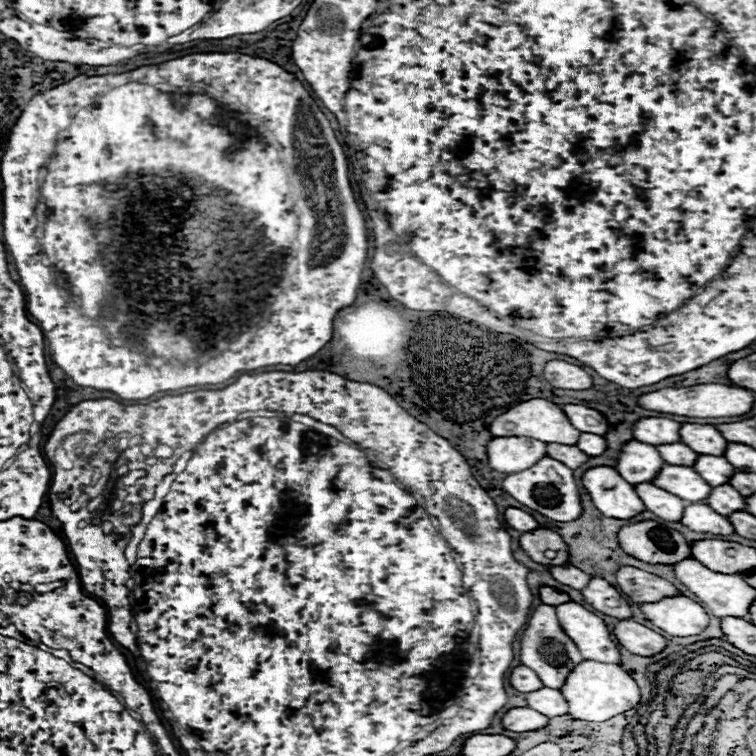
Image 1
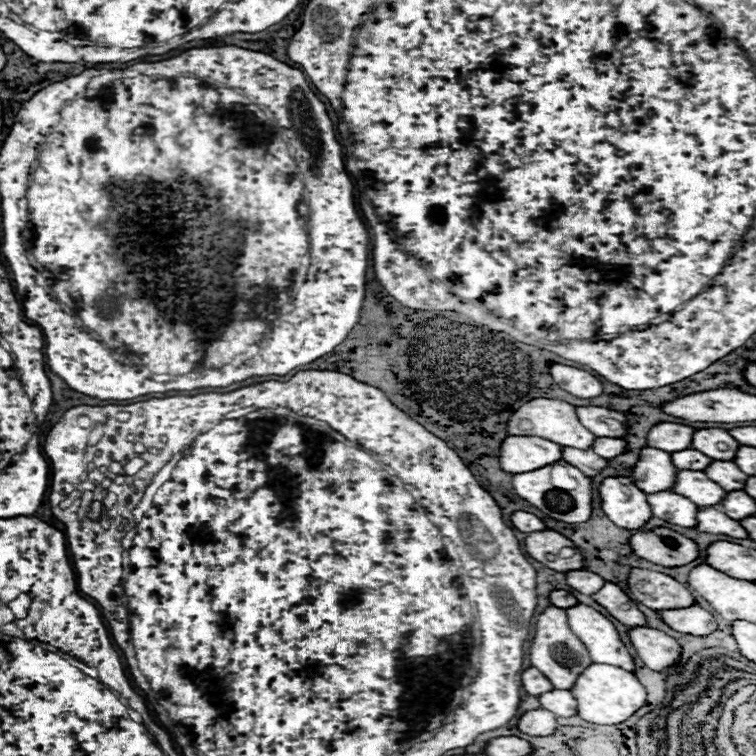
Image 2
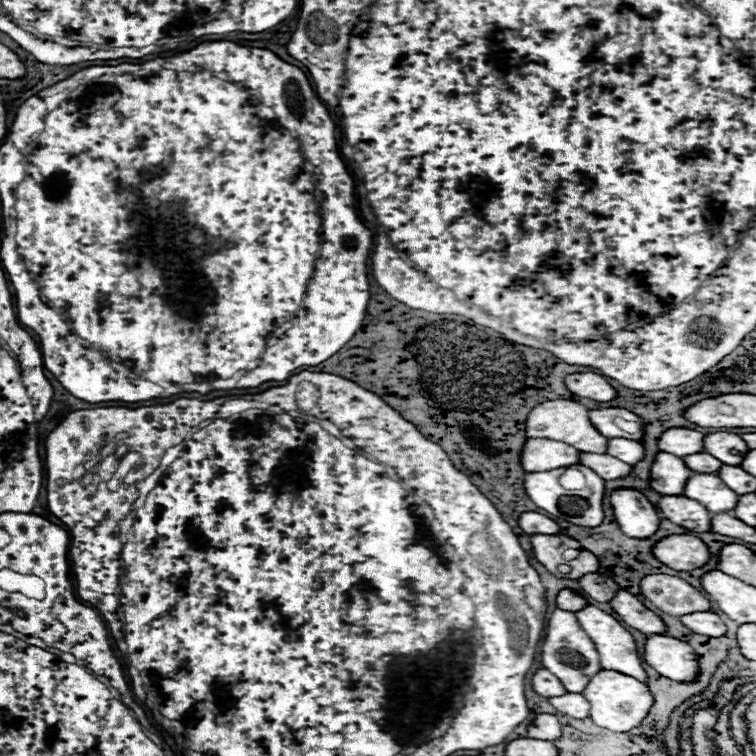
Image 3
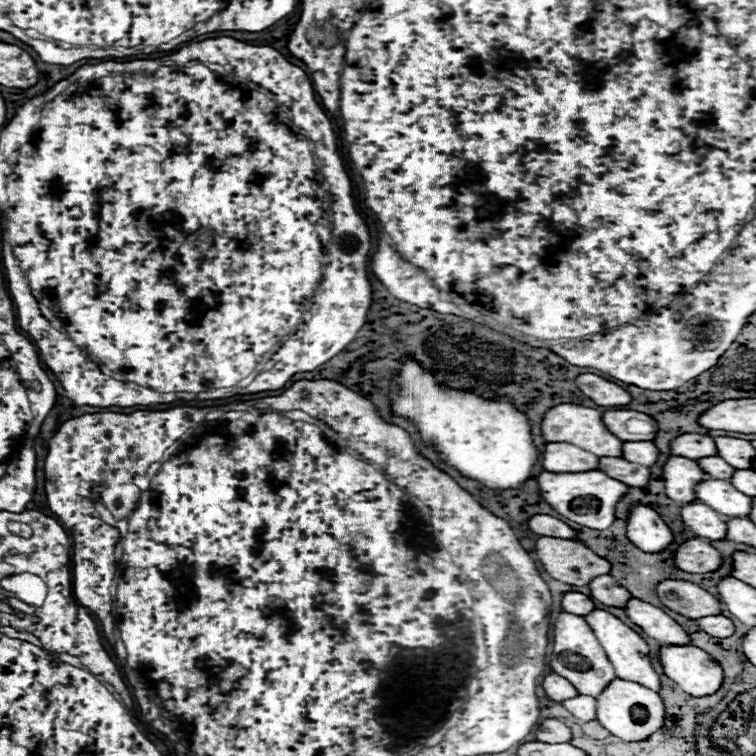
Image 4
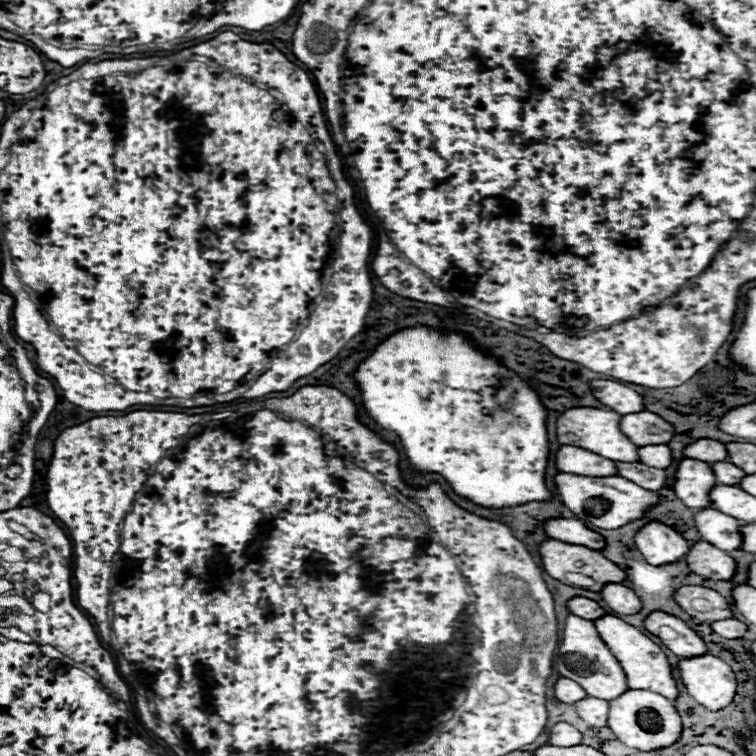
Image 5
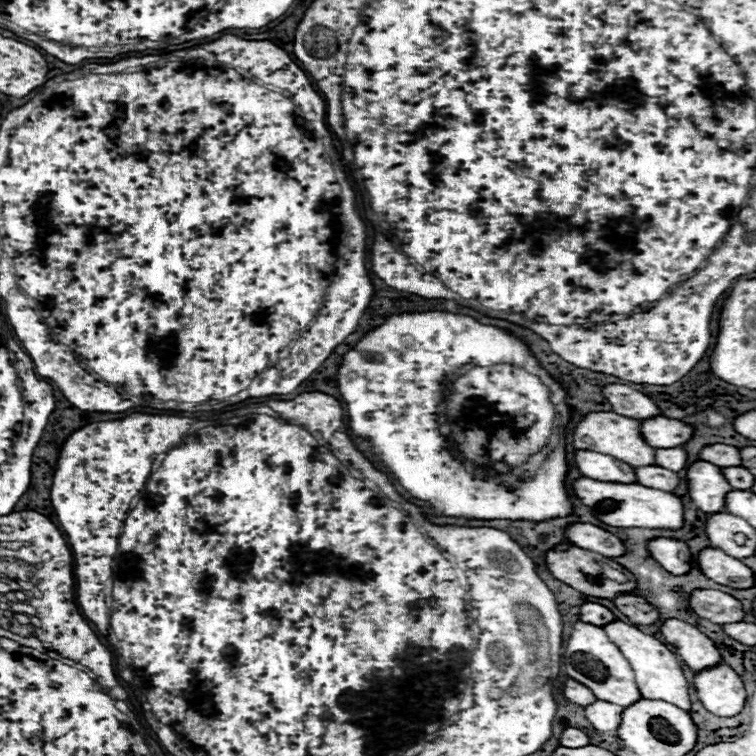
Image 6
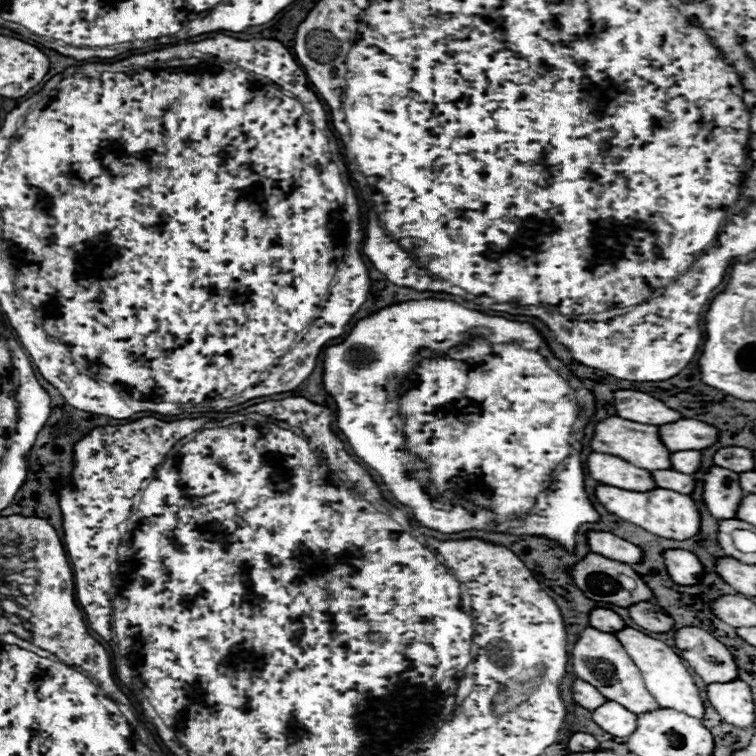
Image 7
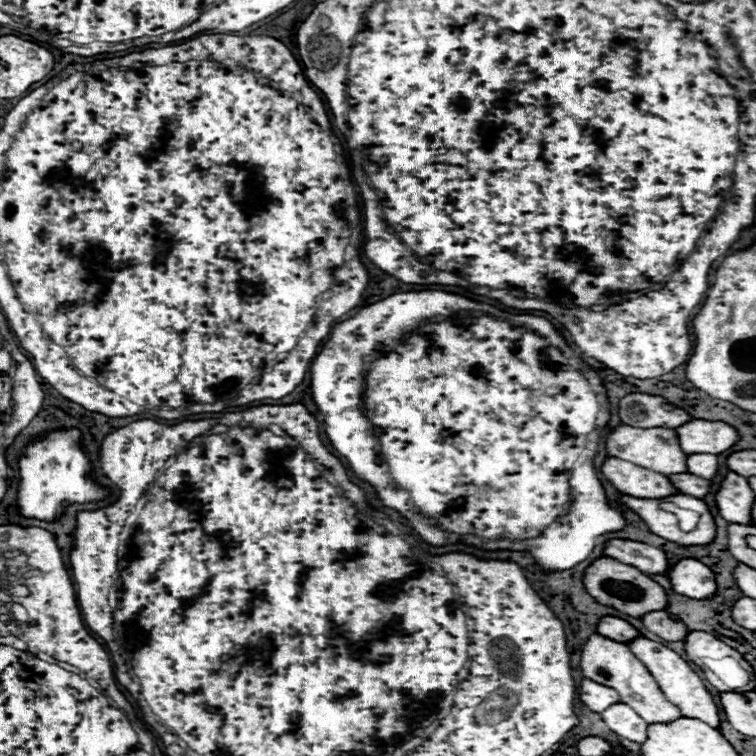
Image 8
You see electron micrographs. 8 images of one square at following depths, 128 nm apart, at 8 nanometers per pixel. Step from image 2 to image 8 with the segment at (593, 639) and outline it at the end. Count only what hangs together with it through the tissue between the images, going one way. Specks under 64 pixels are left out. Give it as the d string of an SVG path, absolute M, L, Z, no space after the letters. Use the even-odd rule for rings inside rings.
M636 638L636 642L630 642L628 648L650 670L650 674L654 674L664 696L670 702L676 702L676 706L682 708L682 714L686 718L696 718L696 720L706 722L712 728L720 728L720 716L718 716L718 706L714 702L714 696L708 692L708 688L704 686L700 676L688 666L688 662L684 658L680 658L670 648L654 642L654 640L648 640L648 638Z

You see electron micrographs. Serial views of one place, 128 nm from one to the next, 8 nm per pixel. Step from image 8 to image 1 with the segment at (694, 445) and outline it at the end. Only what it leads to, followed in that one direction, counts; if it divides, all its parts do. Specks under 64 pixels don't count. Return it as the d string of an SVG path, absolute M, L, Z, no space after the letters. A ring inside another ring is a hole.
M566 404L566 406L562 406L562 410L566 412L572 426L578 428L580 432L604 436L606 430L608 430L608 422L606 422L604 414L600 414L594 408L586 408L586 406L580 406L580 404Z

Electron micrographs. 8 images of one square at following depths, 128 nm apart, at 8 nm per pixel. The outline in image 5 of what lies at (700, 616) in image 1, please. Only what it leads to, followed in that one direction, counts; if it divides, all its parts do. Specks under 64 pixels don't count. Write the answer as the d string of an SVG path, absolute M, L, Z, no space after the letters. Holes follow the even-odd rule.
M730 618L730 620L718 620L714 624L710 624L712 630L716 634L722 634L724 638L742 638L746 632L748 632L748 626L736 618Z

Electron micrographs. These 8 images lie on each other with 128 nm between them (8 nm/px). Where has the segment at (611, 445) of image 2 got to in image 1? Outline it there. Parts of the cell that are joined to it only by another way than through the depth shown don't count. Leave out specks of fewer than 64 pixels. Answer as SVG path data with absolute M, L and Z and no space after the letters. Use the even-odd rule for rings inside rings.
M582 434L578 444L576 444L582 452L590 454L590 456L600 456L604 450L606 450L606 440L604 436L598 436L598 434Z

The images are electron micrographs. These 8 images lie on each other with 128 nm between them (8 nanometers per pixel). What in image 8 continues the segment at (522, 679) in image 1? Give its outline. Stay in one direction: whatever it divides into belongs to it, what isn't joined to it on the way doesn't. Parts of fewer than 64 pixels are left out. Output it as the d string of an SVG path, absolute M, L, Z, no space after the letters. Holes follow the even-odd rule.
M584 678L580 682L580 700L592 710L592 712L604 712L612 704L620 702L620 696L614 688L608 688L604 684L598 684L594 680Z

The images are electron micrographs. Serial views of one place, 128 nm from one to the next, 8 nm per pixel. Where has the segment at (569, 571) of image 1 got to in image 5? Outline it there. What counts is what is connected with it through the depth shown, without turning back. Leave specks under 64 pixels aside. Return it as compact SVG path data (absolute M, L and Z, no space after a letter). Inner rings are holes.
M610 584L610 586L604 586L602 590L602 598L604 602L620 612L620 614L638 614L642 610L642 602L640 598L626 586L622 584Z

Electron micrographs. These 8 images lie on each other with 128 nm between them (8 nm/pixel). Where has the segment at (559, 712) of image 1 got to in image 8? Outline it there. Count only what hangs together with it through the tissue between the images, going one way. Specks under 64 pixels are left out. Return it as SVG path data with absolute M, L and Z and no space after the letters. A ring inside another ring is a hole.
M618 702L618 704L610 706L610 710L604 710L600 716L614 734L618 734L626 740L632 740L636 744L646 742L648 724L624 702Z

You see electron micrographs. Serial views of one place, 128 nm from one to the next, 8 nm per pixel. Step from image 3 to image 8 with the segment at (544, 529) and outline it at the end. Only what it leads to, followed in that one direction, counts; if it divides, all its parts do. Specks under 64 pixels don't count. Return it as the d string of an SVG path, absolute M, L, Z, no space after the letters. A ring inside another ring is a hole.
M610 540L606 542L604 556L610 556L622 564L630 564L644 574L666 574L670 564L666 552L634 540Z

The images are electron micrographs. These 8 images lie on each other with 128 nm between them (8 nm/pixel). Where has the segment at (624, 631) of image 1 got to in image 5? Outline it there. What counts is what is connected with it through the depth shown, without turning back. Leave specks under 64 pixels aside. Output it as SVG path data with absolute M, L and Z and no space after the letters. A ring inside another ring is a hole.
M704 654L702 658L680 660L678 668L688 694L706 710L718 712L732 704L736 696L736 676L726 662Z

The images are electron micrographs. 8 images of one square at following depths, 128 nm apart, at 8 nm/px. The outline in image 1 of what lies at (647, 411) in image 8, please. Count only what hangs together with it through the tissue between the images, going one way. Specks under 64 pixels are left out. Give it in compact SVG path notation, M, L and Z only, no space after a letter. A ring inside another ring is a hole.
M564 360L546 362L544 378L554 388L562 388L562 390L590 390L592 388L592 376L580 366L574 366Z

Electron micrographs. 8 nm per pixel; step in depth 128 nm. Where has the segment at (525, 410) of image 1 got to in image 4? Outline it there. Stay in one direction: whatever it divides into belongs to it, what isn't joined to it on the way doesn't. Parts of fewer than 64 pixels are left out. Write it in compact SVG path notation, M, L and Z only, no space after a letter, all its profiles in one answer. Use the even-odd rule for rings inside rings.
M558 404L558 406L550 408L542 420L542 436L548 442L568 442L568 444L580 446L582 450L588 450L588 452L596 454L598 458L602 458L602 456L620 458L622 456L622 440L614 438L614 434L610 434L606 430L606 426L602 422L602 412L594 410L594 408L586 408L586 406Z

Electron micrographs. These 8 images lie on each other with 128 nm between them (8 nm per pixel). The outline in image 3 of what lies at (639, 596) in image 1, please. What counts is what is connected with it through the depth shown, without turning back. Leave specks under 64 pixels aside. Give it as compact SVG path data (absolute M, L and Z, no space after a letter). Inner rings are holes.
M652 574L640 582L642 594L670 616L708 612L710 602L692 584L668 574Z

